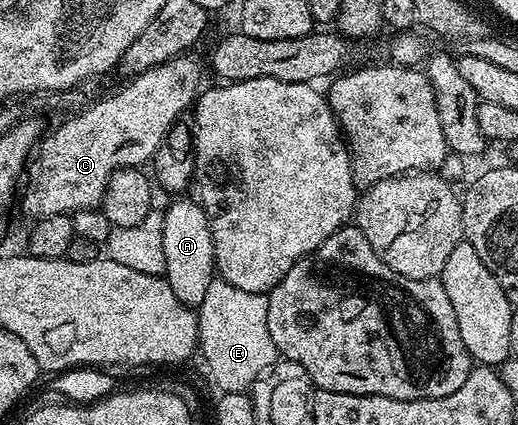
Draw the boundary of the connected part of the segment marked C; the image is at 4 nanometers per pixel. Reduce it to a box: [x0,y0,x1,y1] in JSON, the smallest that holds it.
[21,53,204,220]

